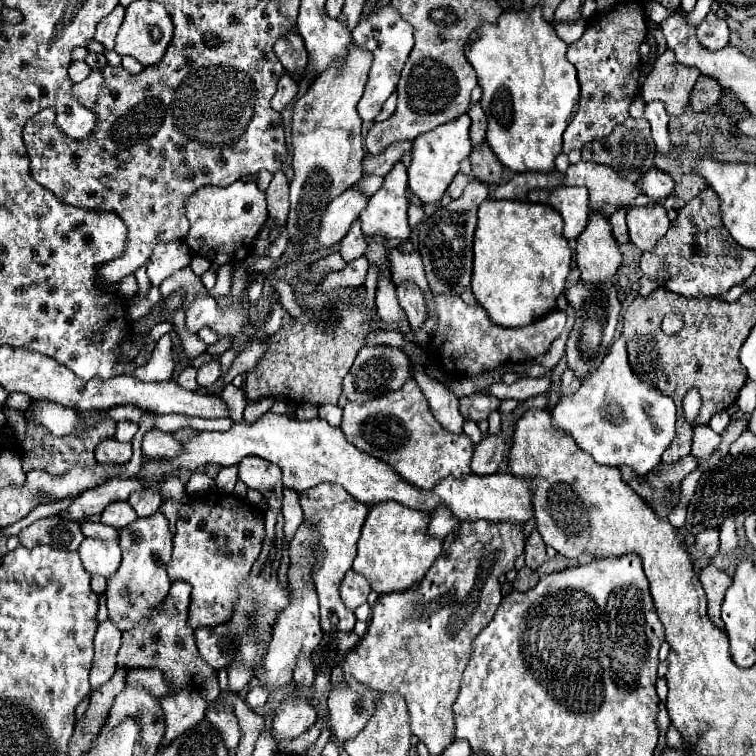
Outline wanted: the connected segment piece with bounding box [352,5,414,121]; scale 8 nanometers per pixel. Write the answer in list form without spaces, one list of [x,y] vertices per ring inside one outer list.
[[[386,5],[384,9],[364,17],[358,23],[358,27],[352,31],[352,41],[354,41],[354,45],[370,51],[374,57],[370,73],[368,73],[364,97],[358,103],[358,115],[362,117],[362,121],[372,121],[378,115],[378,111],[382,109],[386,97],[390,97],[396,91],[400,71],[402,71],[402,67],[410,55],[410,49],[414,47],[412,25],[406,25],[406,21],[402,21],[402,17],[396,13],[396,9]]]

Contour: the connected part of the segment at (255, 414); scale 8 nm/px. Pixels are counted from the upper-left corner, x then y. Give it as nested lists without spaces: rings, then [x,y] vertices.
[[[264,397],[264,399],[258,399],[258,401],[250,401],[246,411],[244,411],[244,421],[246,423],[252,423],[256,421],[258,417],[262,417],[266,411],[270,411],[274,405],[274,399],[272,397]]]

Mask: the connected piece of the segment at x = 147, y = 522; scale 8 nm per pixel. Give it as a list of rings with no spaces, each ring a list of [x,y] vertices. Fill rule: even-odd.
[[[154,513],[152,517],[136,519],[134,525],[120,529],[120,547],[122,547],[122,563],[114,575],[108,577],[106,587],[106,603],[108,603],[108,619],[114,623],[118,631],[132,629],[148,611],[158,607],[166,597],[172,581],[166,573],[166,565],[172,555],[172,537],[168,529],[166,517],[162,513]]]

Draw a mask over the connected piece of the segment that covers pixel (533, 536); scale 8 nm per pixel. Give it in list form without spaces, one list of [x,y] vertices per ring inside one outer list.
[[[538,531],[530,533],[524,557],[526,557],[526,567],[530,567],[534,571],[546,561],[546,545],[544,545],[544,541],[542,541],[542,537],[540,537]]]

